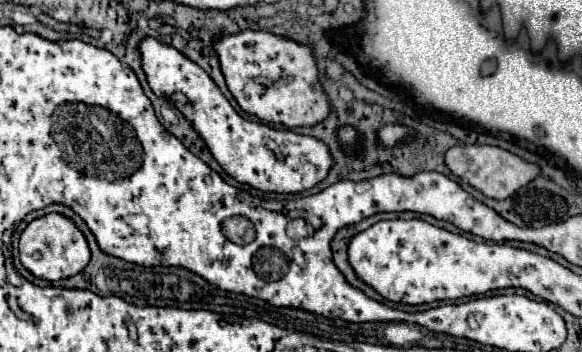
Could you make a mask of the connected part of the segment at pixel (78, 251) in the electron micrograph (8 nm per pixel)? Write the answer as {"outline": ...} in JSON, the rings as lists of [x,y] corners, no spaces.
{"outline":[[[50,213],[34,219],[20,235],[20,261],[38,279],[56,283],[78,275],[90,261],[90,249],[78,227],[64,215]]]}

